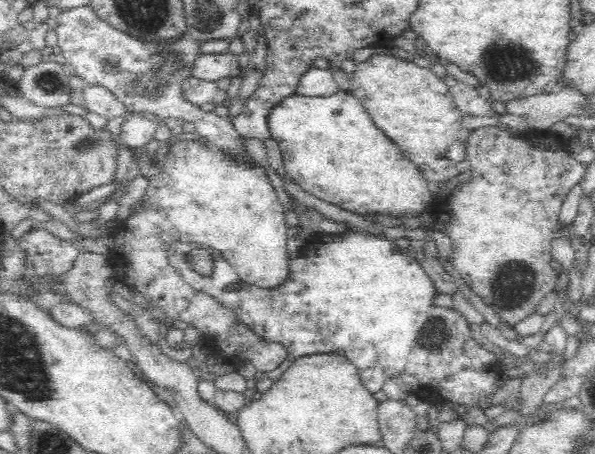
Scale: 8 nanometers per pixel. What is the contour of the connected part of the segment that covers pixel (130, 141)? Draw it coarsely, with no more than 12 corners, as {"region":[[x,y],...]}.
{"region":[[126,112],[120,142],[140,148],[155,139],[157,124]]}

